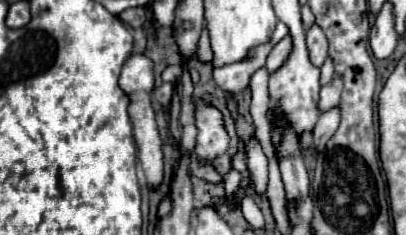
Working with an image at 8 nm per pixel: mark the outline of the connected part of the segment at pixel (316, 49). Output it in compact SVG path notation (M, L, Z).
M318 25L310 27L310 31L306 33L306 45L308 45L312 65L322 67L322 63L328 57L328 41L326 41L326 35L322 33L322 29L318 29Z

